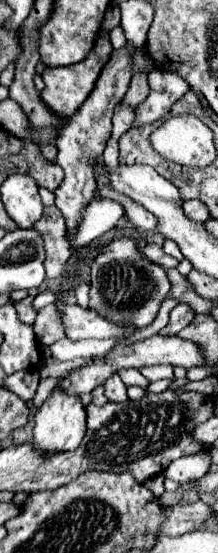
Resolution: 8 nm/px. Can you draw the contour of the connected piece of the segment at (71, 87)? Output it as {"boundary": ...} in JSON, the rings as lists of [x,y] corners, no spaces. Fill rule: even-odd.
{"boundary":[[[107,33],[107,37],[101,37],[97,41],[95,49],[81,63],[75,63],[75,65],[69,65],[69,67],[47,67],[47,79],[45,79],[47,87],[45,87],[45,91],[41,91],[41,97],[49,105],[49,109],[53,109],[57,115],[71,117],[71,113],[75,113],[75,109],[79,109],[79,105],[83,105],[83,101],[89,97],[91,89],[95,87],[95,81],[99,79],[103,65],[111,57],[111,51],[113,51],[113,47],[111,47],[109,33]],[[103,47],[105,47],[105,59],[103,59]]]}

